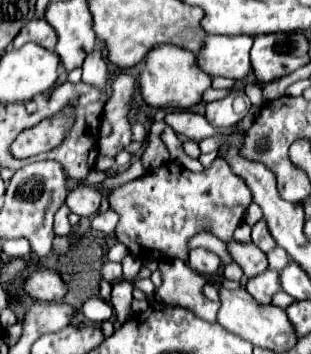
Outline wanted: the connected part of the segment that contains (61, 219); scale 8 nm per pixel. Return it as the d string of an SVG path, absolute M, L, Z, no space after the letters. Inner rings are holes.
M62 204L62 206L58 208L58 212L54 214L54 232L56 232L58 236L66 236L66 234L72 230L72 226L70 226L70 222L68 222L68 214L70 214L70 210L68 210L66 204Z

